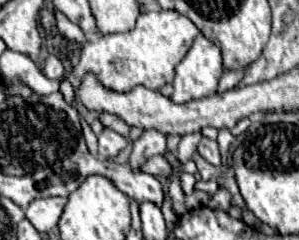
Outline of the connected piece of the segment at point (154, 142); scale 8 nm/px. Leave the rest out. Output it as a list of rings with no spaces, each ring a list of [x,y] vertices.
[[[145,130],[141,138],[133,142],[129,164],[133,170],[139,170],[139,166],[155,154],[165,154],[165,134],[159,134],[159,130]]]

